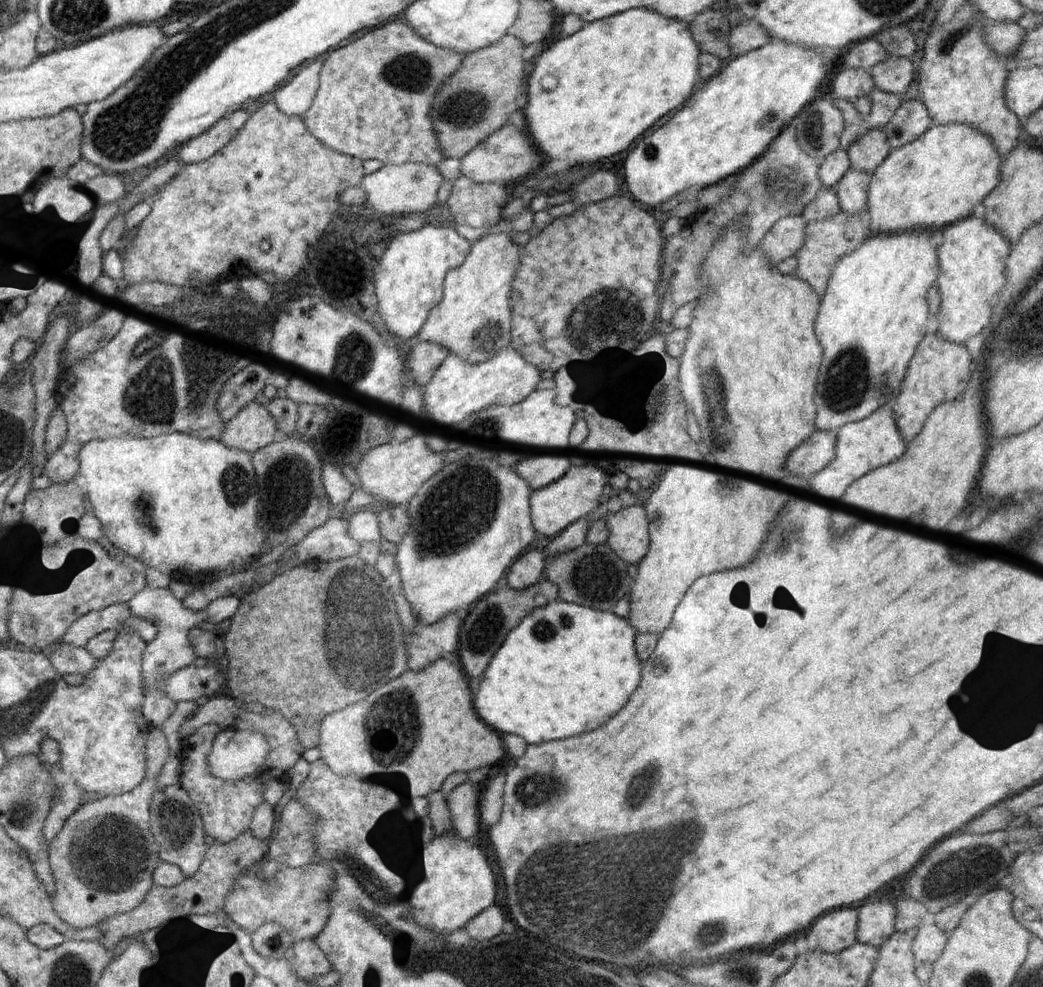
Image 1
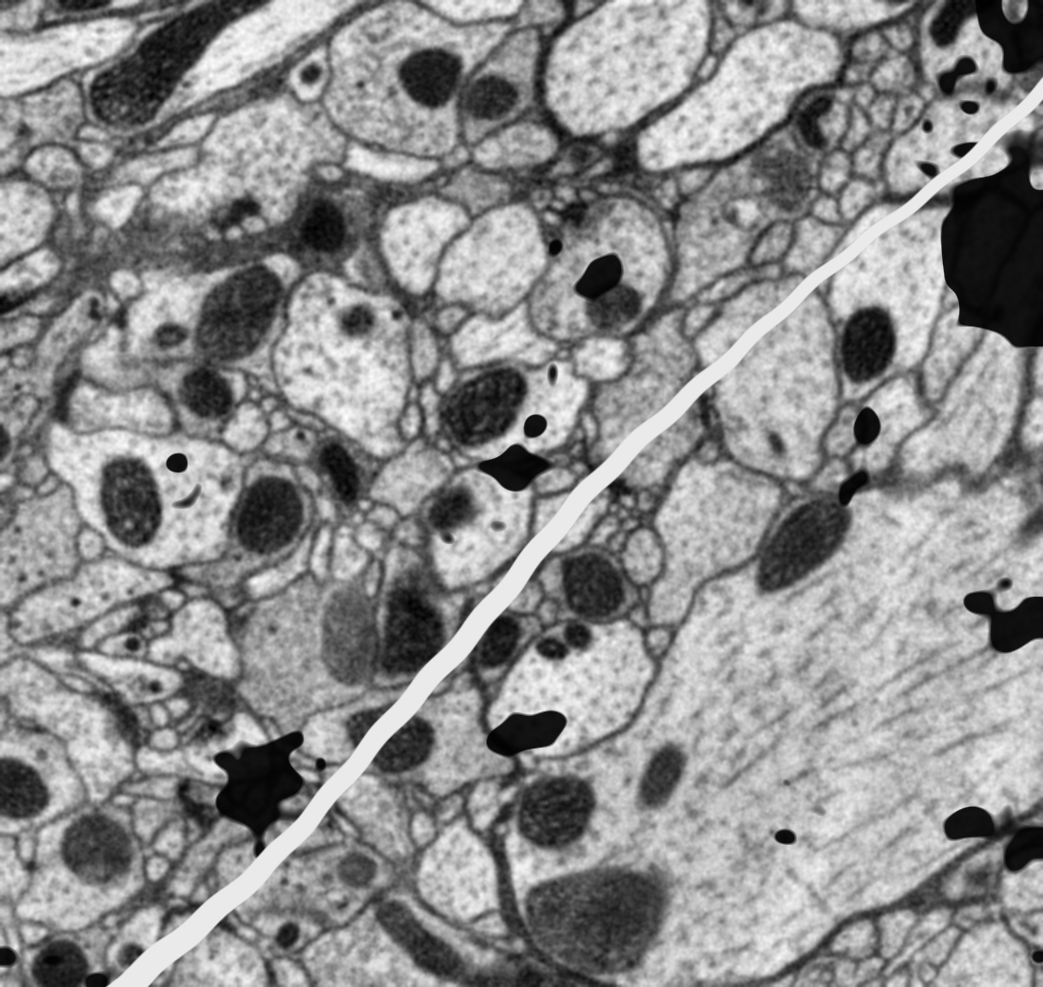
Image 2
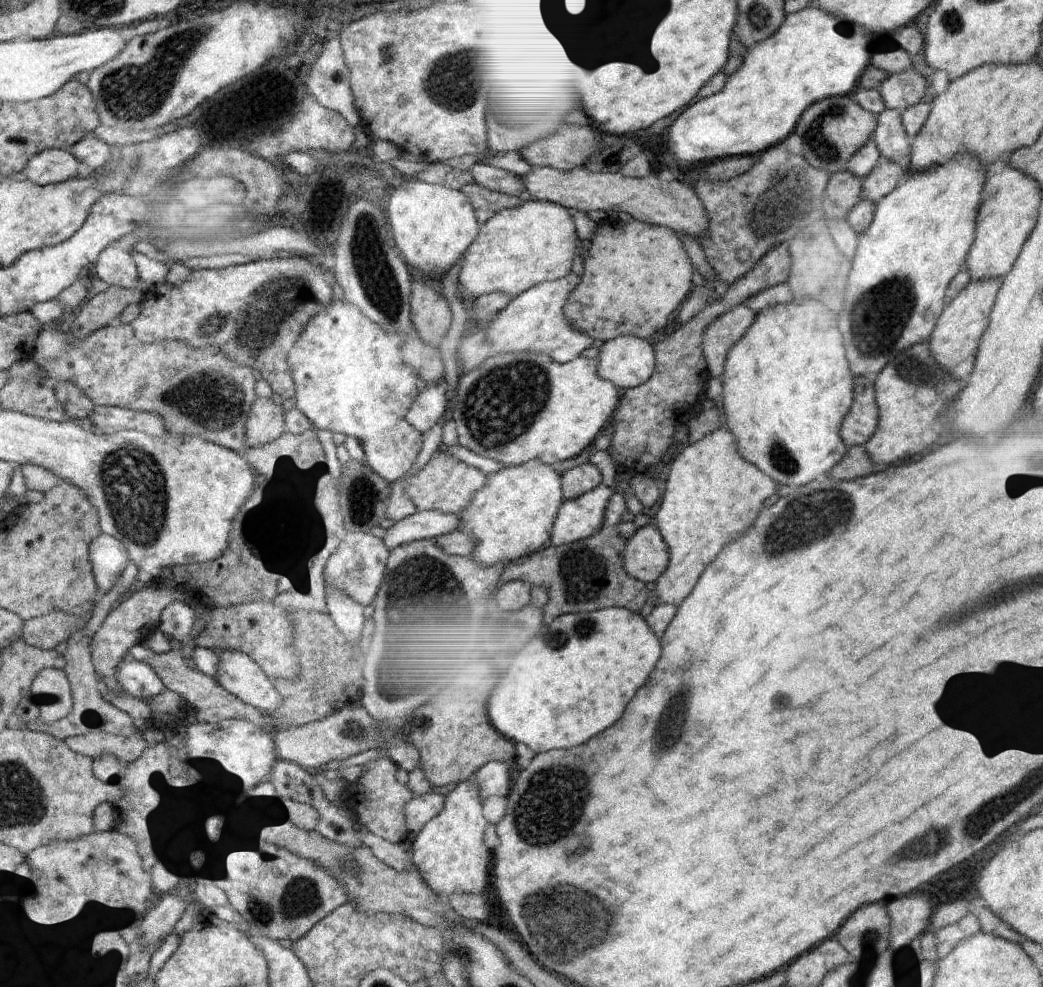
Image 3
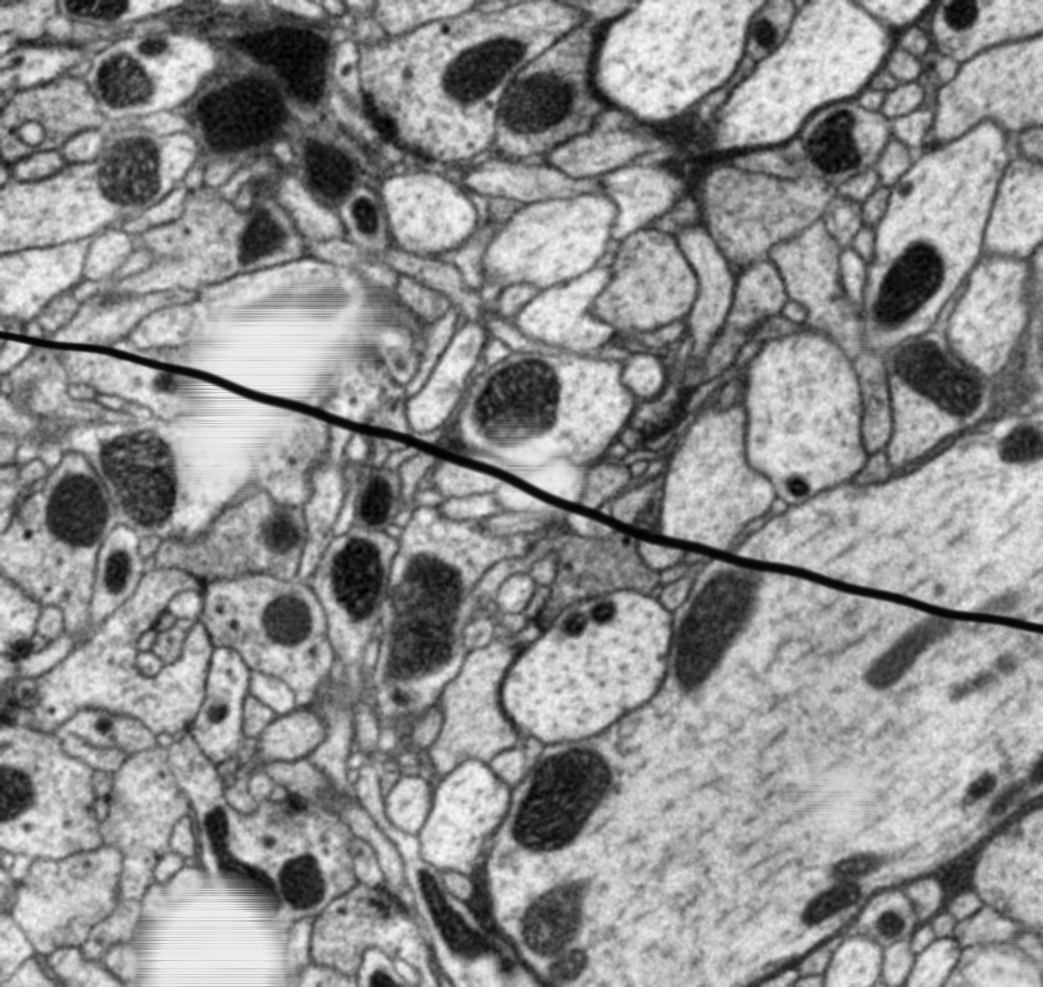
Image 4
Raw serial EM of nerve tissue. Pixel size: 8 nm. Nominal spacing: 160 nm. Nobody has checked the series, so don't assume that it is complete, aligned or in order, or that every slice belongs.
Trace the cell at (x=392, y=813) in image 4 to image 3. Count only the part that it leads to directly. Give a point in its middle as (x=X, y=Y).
(x=419, y=811)

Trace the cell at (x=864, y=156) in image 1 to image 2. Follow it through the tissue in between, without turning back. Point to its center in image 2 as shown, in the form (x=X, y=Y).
(x=868, y=159)

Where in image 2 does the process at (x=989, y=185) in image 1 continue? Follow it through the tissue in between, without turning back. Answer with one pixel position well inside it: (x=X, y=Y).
(x=961, y=136)

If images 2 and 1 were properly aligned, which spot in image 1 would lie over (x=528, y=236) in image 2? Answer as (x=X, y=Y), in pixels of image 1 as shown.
(x=532, y=250)

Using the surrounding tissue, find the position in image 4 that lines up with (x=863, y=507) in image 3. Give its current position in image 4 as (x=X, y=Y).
(x=860, y=517)

